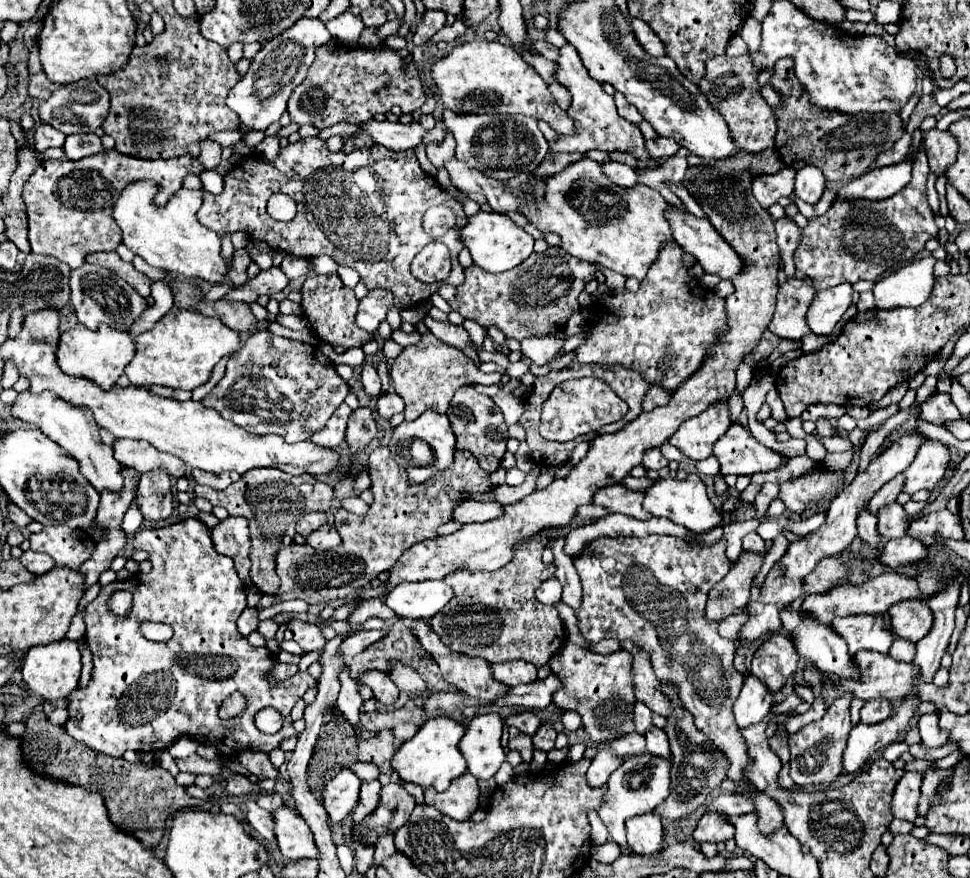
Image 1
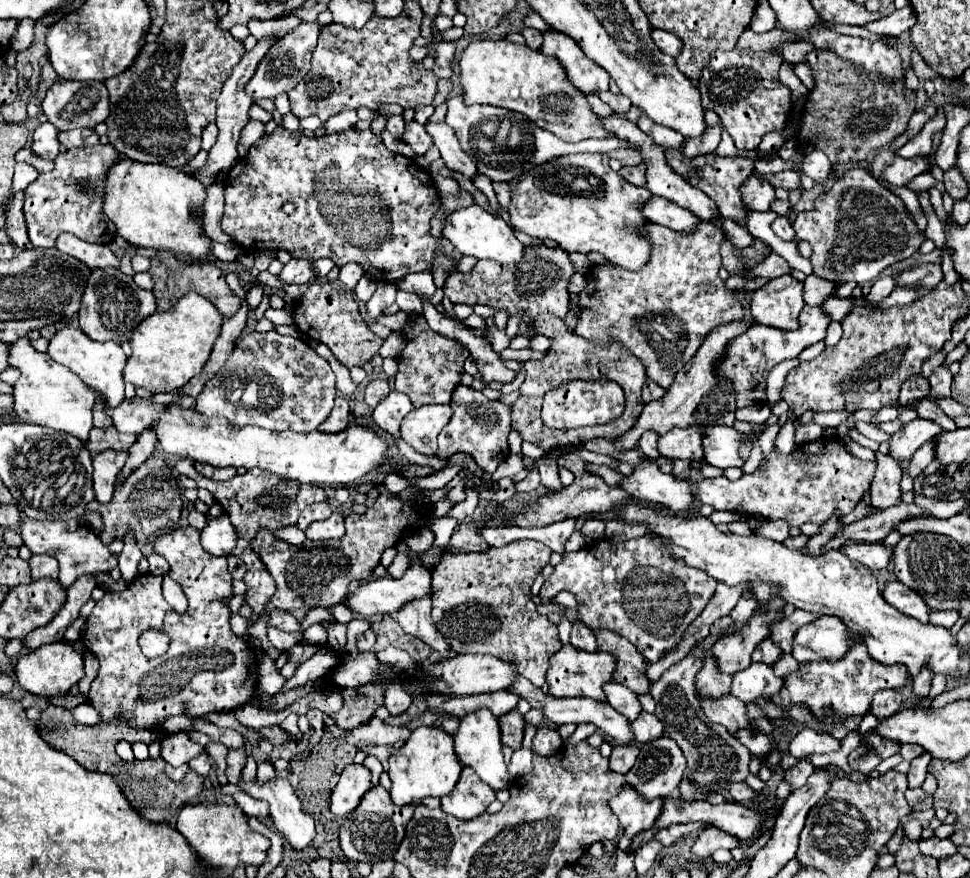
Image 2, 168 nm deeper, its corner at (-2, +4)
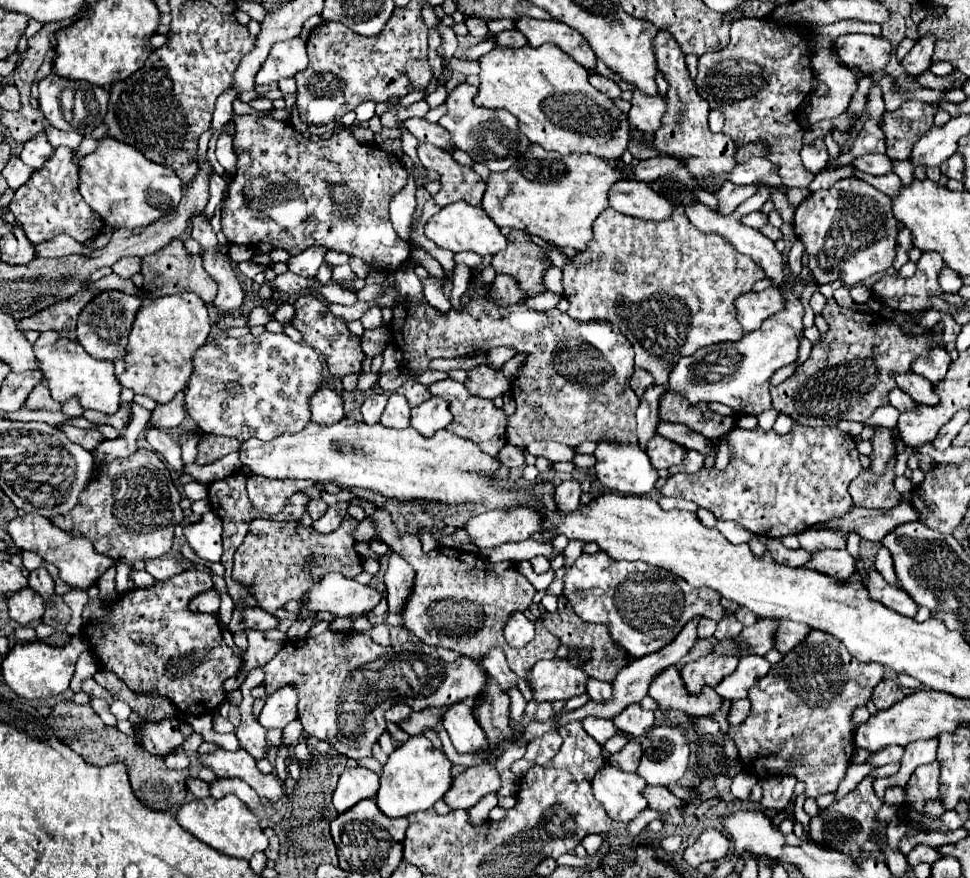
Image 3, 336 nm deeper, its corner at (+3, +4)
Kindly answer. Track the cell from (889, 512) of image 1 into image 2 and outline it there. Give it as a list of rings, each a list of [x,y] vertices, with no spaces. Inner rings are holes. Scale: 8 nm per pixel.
[[[877,453],[877,471],[871,481],[873,509],[883,511],[887,507],[901,503],[901,489],[899,489],[901,475],[903,475],[903,471],[893,457]]]

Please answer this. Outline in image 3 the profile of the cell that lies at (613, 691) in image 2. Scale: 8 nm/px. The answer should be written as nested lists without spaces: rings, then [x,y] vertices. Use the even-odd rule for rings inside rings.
[[[590,677],[586,681],[586,693],[594,701],[608,701],[612,697],[612,685],[606,683],[606,681],[598,681],[598,679]]]

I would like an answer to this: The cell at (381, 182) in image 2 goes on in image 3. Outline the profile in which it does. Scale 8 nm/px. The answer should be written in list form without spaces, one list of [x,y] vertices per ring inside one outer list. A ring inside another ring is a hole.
[[[234,115],[234,153],[236,173],[230,181],[230,195],[222,207],[222,233],[236,245],[270,243],[290,255],[298,255],[308,247],[326,247],[364,259],[370,267],[394,273],[410,255],[410,245],[400,241],[392,229],[388,205],[398,193],[408,173],[394,155],[376,145],[362,145],[350,129],[332,133],[328,139],[306,139],[290,123],[278,121],[272,115]]]

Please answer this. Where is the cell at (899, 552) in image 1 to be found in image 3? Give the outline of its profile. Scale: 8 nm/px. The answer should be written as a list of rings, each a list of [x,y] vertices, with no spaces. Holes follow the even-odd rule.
[[[844,549],[844,551],[818,551],[812,555],[812,559],[804,565],[806,569],[814,569],[818,573],[826,573],[828,577],[834,579],[846,579],[854,573],[856,561],[852,559],[852,555]]]

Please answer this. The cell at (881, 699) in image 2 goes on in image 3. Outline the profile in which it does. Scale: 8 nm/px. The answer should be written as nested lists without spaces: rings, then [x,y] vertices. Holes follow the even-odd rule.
[[[880,681],[872,691],[872,701],[878,709],[888,709],[902,699],[904,699],[904,693],[896,681]]]

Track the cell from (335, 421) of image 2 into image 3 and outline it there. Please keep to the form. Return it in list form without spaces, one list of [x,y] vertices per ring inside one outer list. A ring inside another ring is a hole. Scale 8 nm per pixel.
[[[330,387],[318,389],[318,393],[314,393],[314,397],[310,399],[310,415],[312,415],[312,421],[322,425],[338,423],[344,417],[340,393]]]

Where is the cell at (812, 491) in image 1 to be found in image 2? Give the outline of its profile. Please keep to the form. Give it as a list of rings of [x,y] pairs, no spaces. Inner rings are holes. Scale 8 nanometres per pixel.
[[[823,437],[805,445],[799,445],[791,455],[781,455],[773,451],[769,459],[763,459],[761,467],[751,473],[743,475],[737,481],[729,481],[725,477],[717,479],[703,479],[697,483],[697,497],[701,503],[711,505],[719,511],[733,511],[741,515],[763,515],[767,519],[785,519],[795,527],[801,527],[803,523],[825,523],[833,513],[851,513],[851,509],[857,505],[857,501],[863,497],[863,493],[869,489],[869,483],[875,475],[875,461],[861,461],[853,455],[849,455],[843,445],[837,443],[835,437]]]

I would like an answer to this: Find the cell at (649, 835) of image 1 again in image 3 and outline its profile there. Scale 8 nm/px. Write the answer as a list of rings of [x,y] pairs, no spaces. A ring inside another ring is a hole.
[[[604,751],[604,767],[594,775],[594,797],[602,803],[610,819],[630,823],[640,811],[648,807],[648,801],[642,795],[646,781],[634,773],[626,773],[610,765],[610,753]]]

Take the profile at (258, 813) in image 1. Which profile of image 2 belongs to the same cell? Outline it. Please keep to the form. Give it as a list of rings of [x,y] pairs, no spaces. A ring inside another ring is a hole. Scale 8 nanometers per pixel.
[[[243,791],[233,793],[233,799],[235,799],[237,805],[245,811],[245,815],[257,817],[259,821],[263,821],[265,825],[271,827],[271,817],[269,817],[269,809],[267,809],[267,803],[265,803],[265,801],[253,799],[251,795],[247,795],[247,793],[243,793]]]

